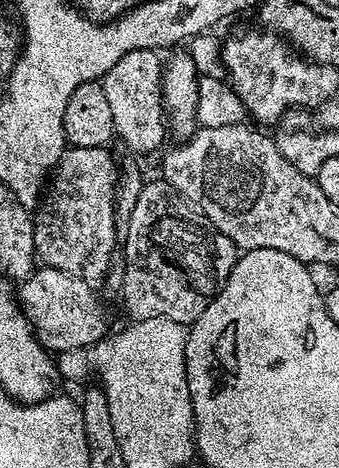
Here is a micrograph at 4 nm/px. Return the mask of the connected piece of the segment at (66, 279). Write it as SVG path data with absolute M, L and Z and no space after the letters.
M47 266L37 267L19 285L18 299L24 317L31 322L33 332L45 348L56 354L71 348L87 350L109 335L104 304L92 288L95 287L89 281Z

